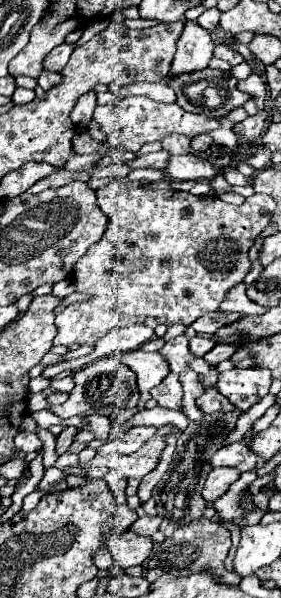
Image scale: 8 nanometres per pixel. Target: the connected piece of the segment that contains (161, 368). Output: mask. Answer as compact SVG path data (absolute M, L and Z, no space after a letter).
M141 349L125 353L123 361L133 369L133 373L137 375L137 385L139 385L139 393L143 401L149 401L151 395L149 391L159 385L165 375L169 375L169 363L161 357L161 353L145 353Z

